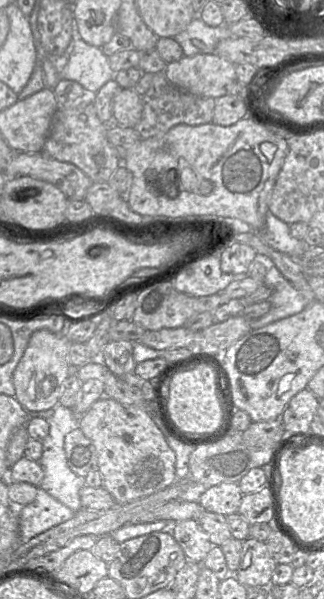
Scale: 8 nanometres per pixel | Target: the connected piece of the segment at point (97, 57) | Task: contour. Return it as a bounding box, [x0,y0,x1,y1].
[61,37,114,93]

